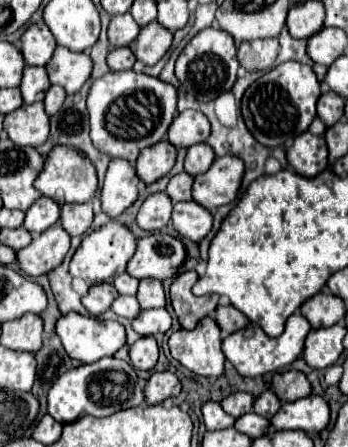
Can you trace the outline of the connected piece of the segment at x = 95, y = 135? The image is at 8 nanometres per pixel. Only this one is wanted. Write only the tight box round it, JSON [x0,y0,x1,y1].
[87,69,177,165]

